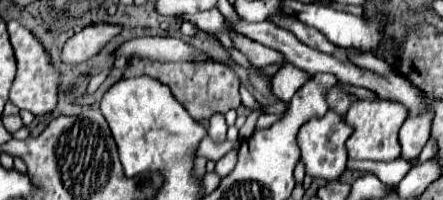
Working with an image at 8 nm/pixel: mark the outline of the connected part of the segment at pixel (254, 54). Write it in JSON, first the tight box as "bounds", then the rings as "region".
{"bounds":[231,34,283,66],"region":[[[231,34],[231,38],[235,40],[235,46],[249,58],[249,62],[253,64],[253,66],[267,66],[267,64],[283,64],[283,56],[281,54],[277,54],[275,50],[271,50],[271,48],[265,48],[265,46],[259,46],[259,44],[255,44],[255,42],[249,42],[249,40],[245,40],[245,38],[239,38],[239,36],[235,36],[235,34]]]}

